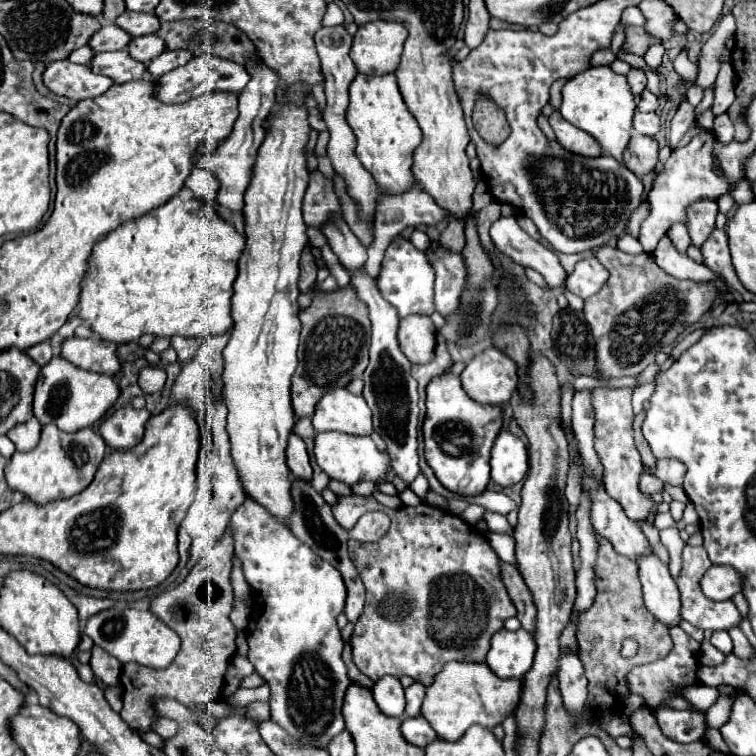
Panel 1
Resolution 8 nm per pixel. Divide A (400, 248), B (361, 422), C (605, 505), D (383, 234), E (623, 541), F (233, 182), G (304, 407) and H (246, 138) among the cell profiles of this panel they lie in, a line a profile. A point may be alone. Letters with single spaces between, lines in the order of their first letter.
A
B
C E
D
F H
G

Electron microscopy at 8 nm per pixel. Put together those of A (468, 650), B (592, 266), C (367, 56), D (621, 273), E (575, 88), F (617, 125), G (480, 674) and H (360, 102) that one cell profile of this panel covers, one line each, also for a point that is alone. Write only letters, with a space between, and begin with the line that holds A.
A
B
C
D
E F
G
H

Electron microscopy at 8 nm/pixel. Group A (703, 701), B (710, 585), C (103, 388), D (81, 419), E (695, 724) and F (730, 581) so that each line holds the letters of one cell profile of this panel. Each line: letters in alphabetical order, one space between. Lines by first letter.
A
B F
C D
E

